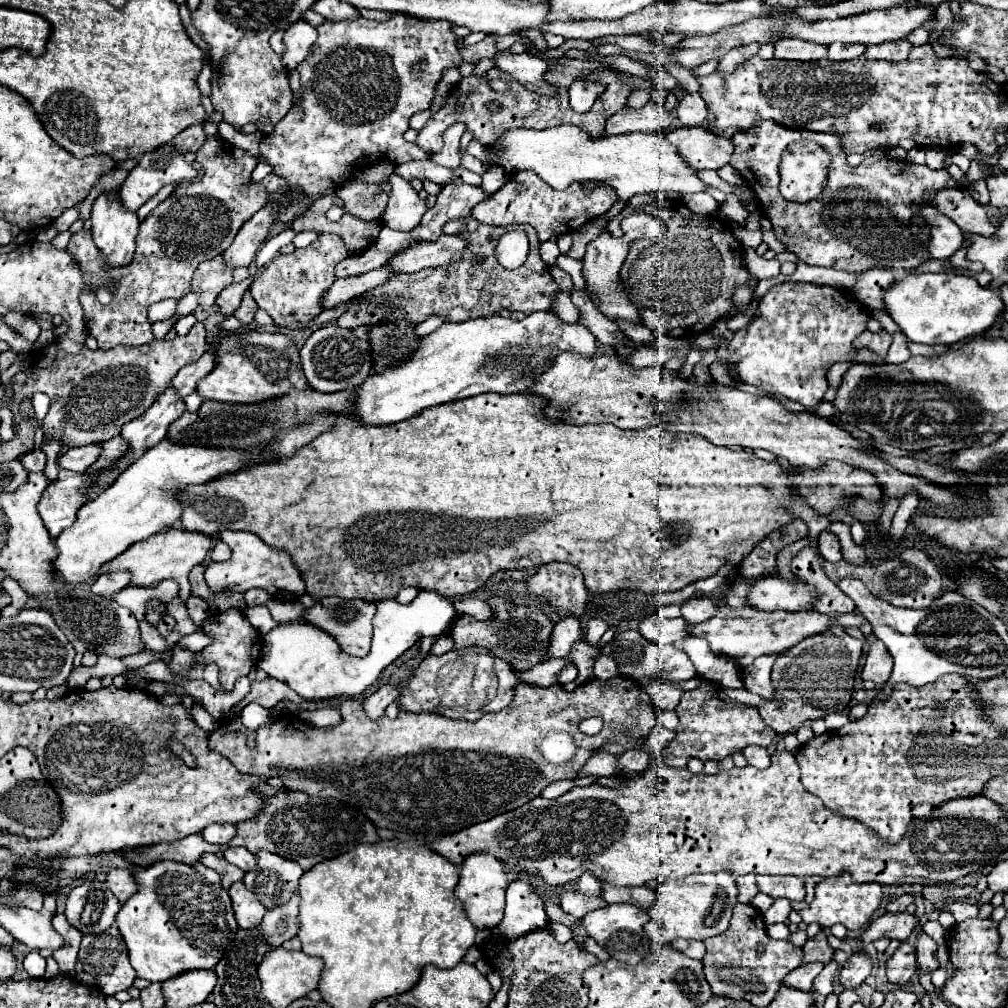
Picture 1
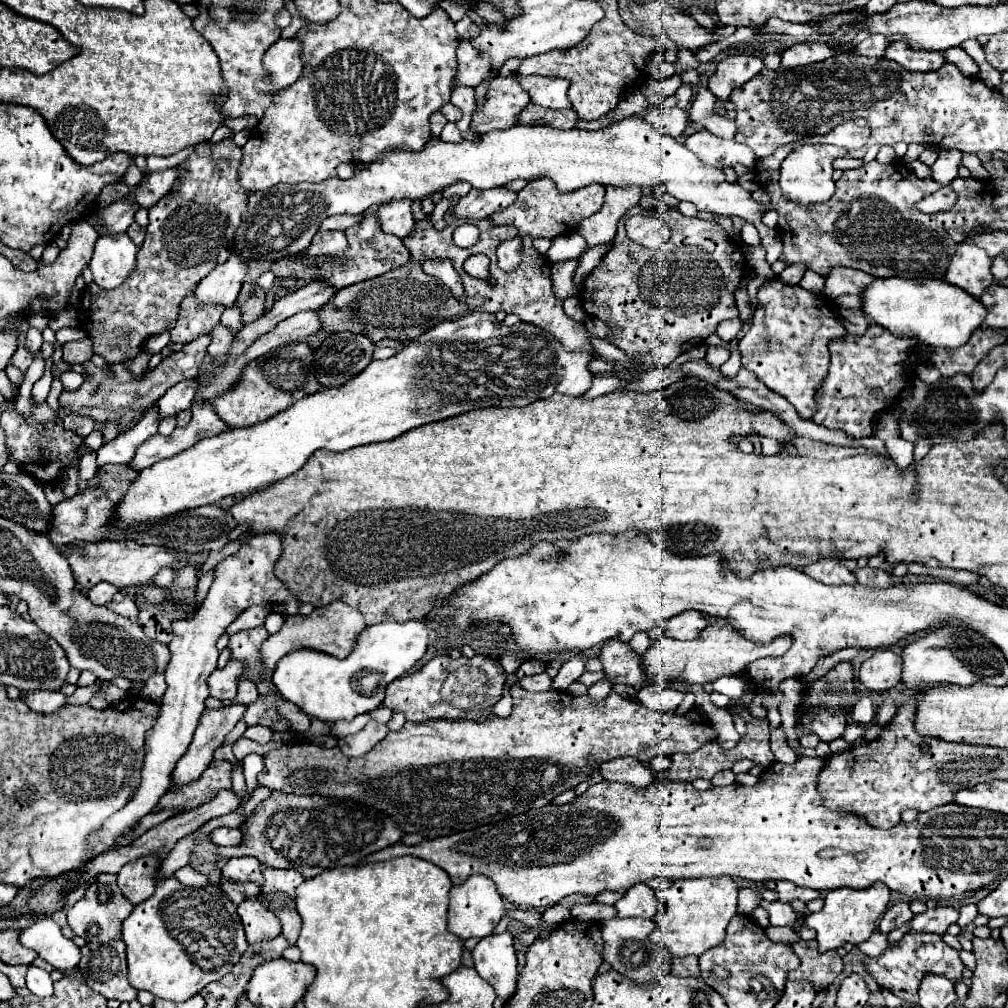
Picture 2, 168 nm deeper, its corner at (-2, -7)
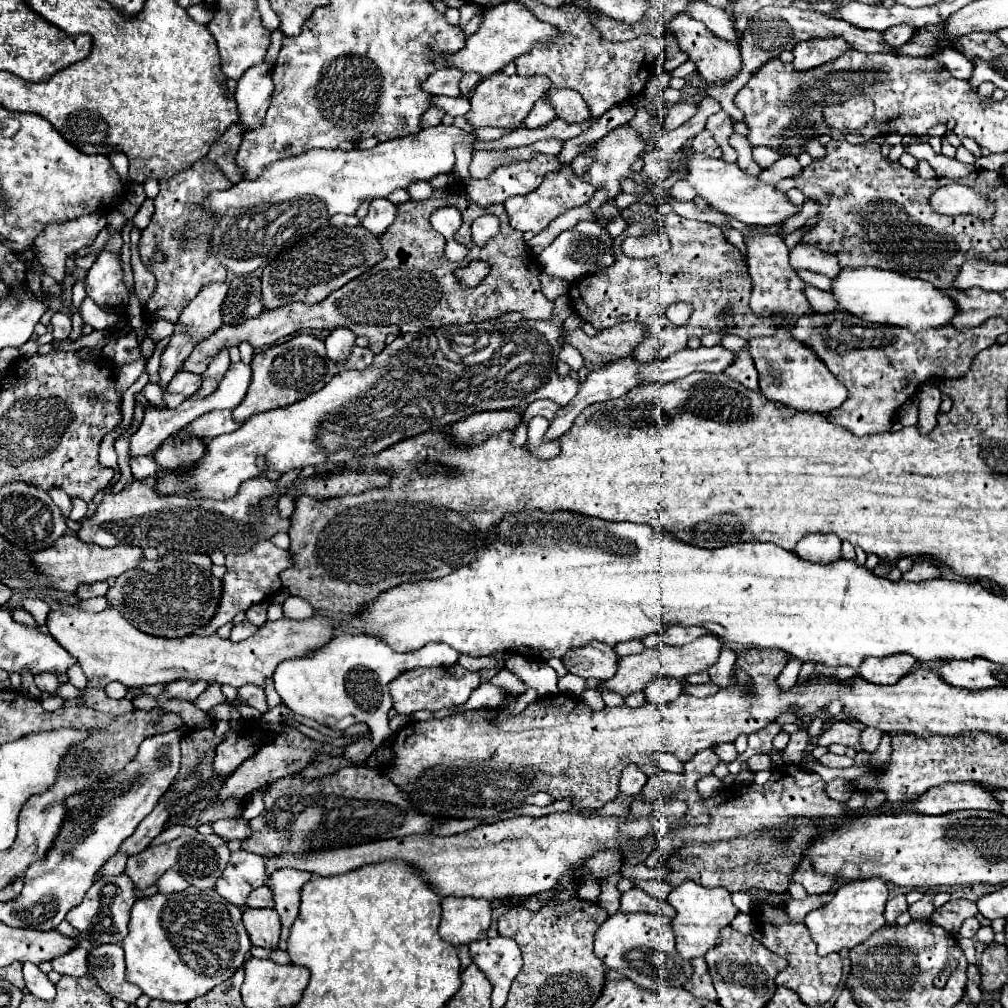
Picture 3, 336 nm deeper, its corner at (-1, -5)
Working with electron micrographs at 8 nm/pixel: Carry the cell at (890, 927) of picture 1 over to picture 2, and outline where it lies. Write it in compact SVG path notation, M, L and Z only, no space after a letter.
M936 907L928 909L920 915L916 915L910 921L910 931L920 931L920 933L946 933L948 925L958 921L958 911L952 907Z

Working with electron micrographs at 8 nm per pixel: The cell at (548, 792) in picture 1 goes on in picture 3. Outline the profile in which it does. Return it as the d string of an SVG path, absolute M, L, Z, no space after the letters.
M629 765L623 769L621 781L619 781L619 791L625 795L639 795L645 781L647 781L647 775L643 771L639 771L637 765Z

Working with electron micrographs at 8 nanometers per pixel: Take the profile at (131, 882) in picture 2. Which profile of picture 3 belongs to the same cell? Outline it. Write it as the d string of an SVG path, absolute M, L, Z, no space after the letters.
M191 835L191 837L179 837L171 843L161 843L155 847L147 847L143 853L133 855L127 859L127 869L125 873L133 879L135 887L139 891L145 891L147 887L155 885L155 881L167 871L175 869L185 877L185 881L197 889L207 889L213 887L215 881L221 877L225 865L229 863L231 851L227 849L227 843L219 835Z

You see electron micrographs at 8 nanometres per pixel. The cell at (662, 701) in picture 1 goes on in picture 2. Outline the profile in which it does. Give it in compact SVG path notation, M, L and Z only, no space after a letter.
M646 685L638 691L638 701L646 705L648 709L654 711L674 711L680 701L684 699L682 691L670 689L670 687L660 687L660 685Z

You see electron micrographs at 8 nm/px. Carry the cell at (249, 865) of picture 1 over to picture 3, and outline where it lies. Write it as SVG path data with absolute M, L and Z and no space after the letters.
M235 851L231 853L231 861L225 867L223 875L217 879L215 889L221 897L225 897L229 903L237 905L241 911L245 911L245 899L249 893L265 883L265 865L263 857L247 851Z

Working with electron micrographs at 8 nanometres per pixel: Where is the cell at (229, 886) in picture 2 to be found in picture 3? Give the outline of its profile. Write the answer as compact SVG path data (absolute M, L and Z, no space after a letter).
M267 885L257 887L251 891L251 895L247 897L247 907L255 907L255 909L273 909L273 893Z

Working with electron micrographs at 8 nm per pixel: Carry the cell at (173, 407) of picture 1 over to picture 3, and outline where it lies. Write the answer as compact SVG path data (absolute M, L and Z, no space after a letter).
M179 371L179 373L175 375L175 379L169 383L167 391L169 391L169 393L181 393L181 395L189 397L189 395L193 395L199 387L201 387L201 375L187 373L187 371Z

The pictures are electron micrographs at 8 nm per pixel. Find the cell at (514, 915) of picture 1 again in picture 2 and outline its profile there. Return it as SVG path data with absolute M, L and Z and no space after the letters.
M504 931L482 939L472 951L474 969L496 989L496 995L510 999L516 991L516 957L512 953L512 933Z

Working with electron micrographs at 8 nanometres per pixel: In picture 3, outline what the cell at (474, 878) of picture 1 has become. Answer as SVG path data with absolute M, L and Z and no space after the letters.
M445 897L441 907L439 935L449 945L469 945L487 937L491 925L491 905L487 899Z

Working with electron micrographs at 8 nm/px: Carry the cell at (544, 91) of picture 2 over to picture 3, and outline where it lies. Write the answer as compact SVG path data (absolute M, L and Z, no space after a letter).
M551 87L547 91L547 99L553 103L553 107L557 111L557 117L565 123L583 123L583 121L591 119L587 103L573 89Z

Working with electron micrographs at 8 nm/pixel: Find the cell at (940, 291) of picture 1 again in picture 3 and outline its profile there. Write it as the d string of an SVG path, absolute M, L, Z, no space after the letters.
M843 267L841 275L837 275L837 279L831 283L831 293L843 311L859 317L861 321L897 325L913 333L923 329L939 329L947 325L957 313L955 303L949 299L949 295L941 289L935 289L929 281L911 279L875 267Z

